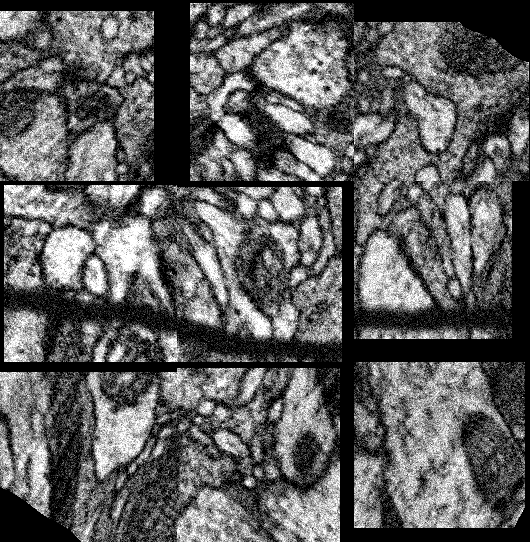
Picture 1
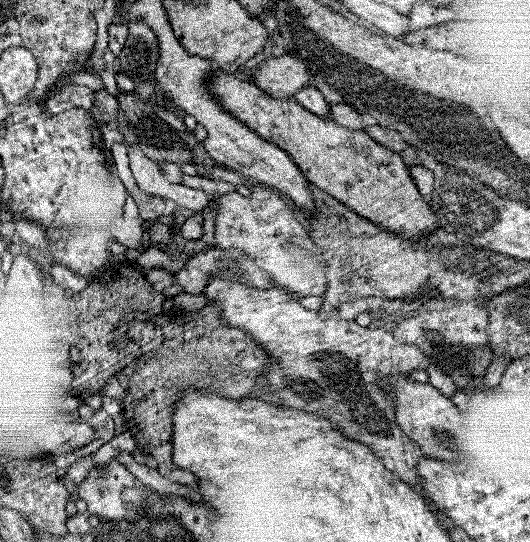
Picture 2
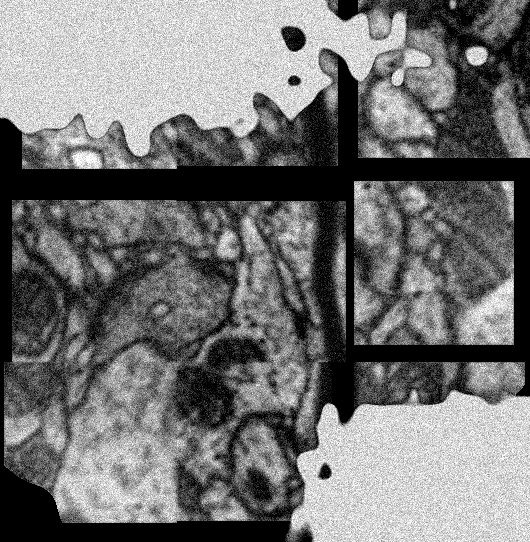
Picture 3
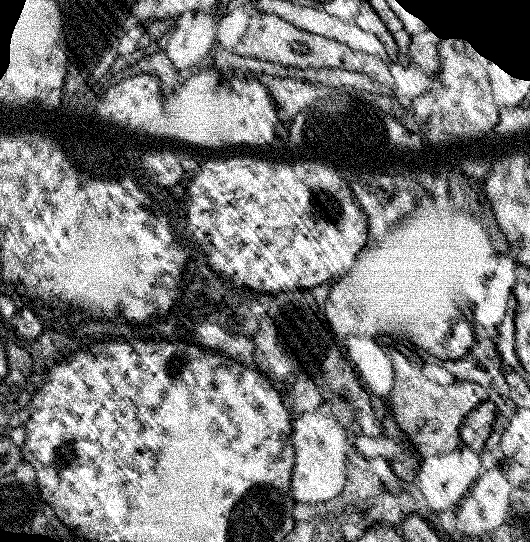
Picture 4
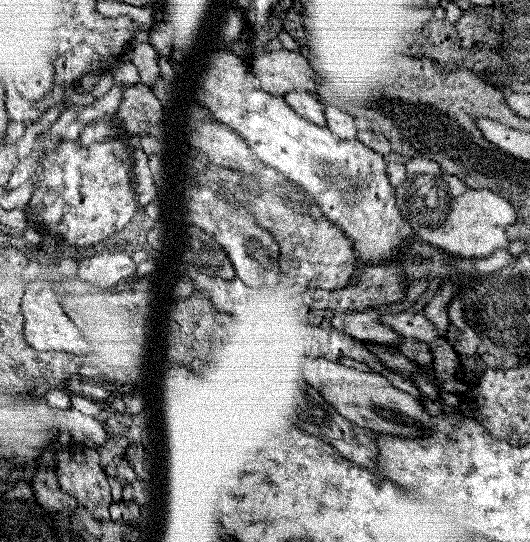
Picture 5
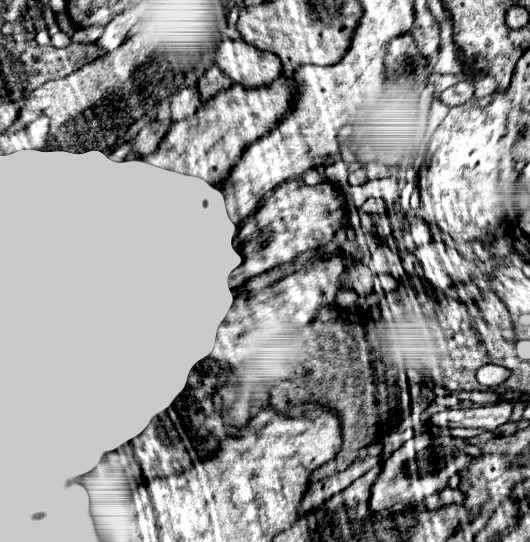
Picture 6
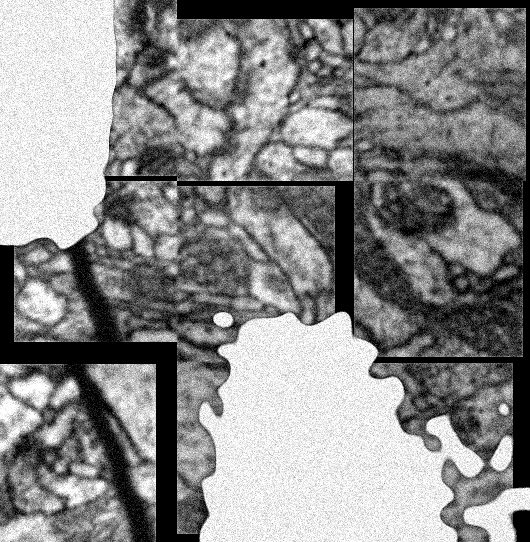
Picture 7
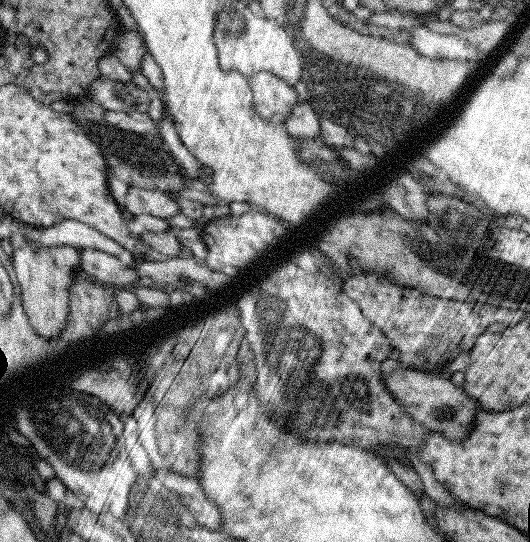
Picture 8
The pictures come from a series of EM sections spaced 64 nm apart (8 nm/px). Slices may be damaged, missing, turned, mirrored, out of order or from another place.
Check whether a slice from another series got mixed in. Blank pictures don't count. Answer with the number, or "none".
4

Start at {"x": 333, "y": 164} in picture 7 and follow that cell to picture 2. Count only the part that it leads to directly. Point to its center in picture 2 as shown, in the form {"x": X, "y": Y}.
{"x": 344, "y": 116}

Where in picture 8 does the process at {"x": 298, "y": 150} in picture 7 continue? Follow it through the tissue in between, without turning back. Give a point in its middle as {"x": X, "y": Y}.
{"x": 304, "y": 123}

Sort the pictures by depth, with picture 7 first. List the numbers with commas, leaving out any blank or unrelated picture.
7, 1, 5, 2, 6, 3, 8

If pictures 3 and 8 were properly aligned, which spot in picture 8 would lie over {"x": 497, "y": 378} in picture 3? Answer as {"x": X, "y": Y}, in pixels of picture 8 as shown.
{"x": 518, "y": 175}

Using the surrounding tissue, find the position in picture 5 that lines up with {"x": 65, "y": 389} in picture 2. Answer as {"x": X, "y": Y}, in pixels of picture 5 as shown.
{"x": 101, "y": 383}

